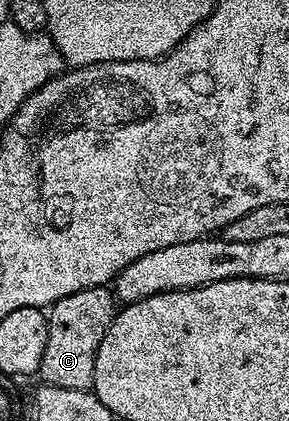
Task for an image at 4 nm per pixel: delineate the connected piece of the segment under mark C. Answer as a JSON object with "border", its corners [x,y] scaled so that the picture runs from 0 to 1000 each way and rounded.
{"border":[[[336,677],[221,701],[194,722],[170,727],[166,815],[152,815],[152,853],[138,853],[135,898],[180,919],[311,924],[332,881],[332,834],[374,786],[401,741],[401,698],[391,684]]]}

